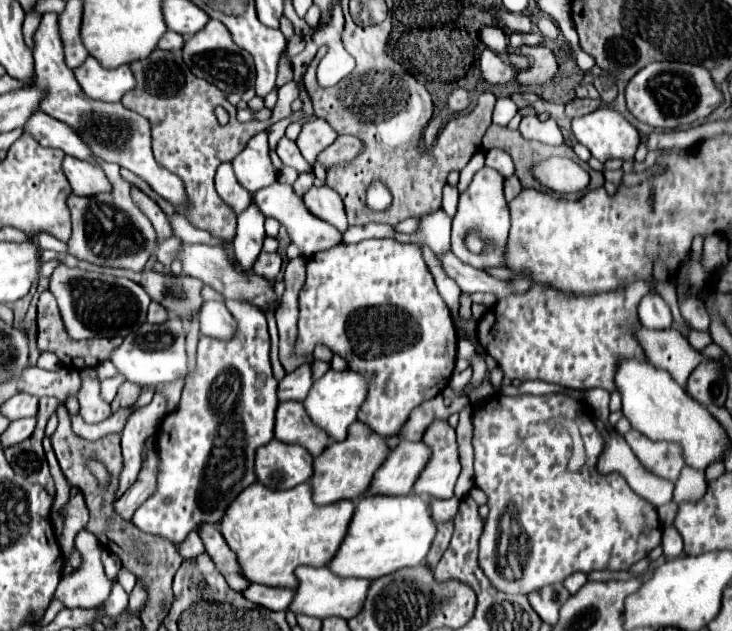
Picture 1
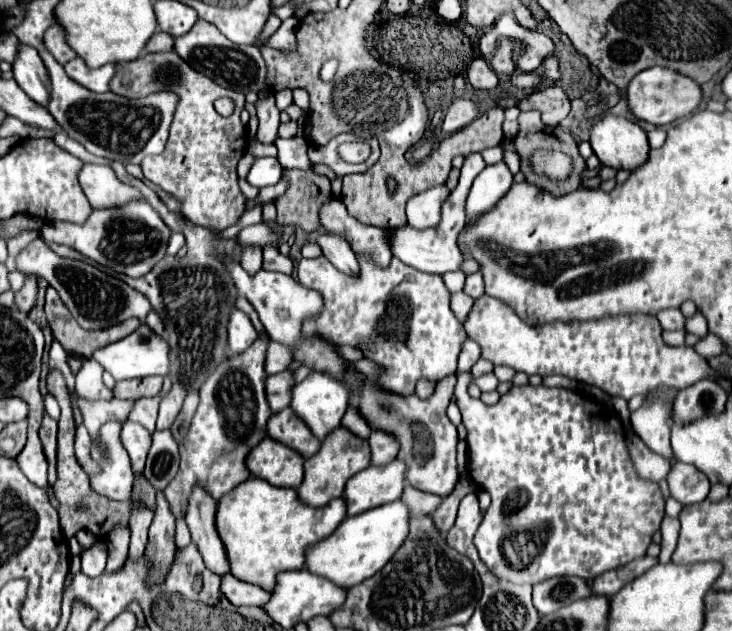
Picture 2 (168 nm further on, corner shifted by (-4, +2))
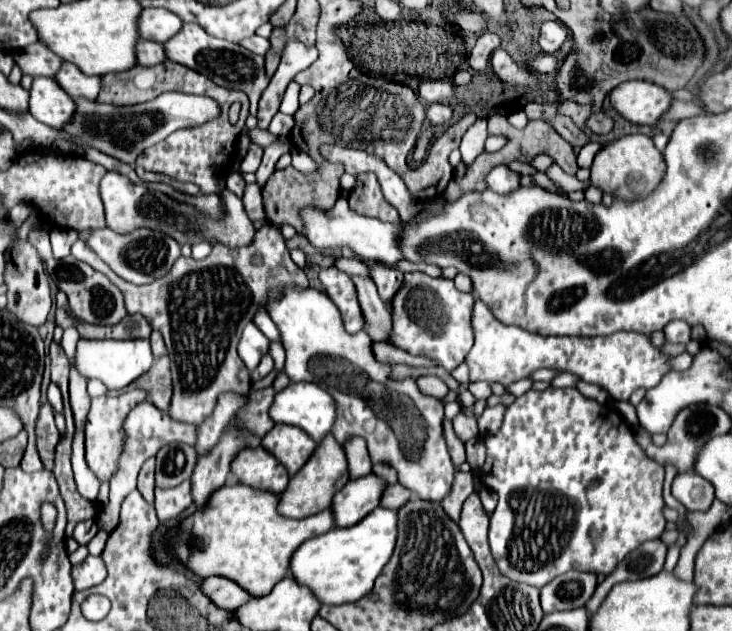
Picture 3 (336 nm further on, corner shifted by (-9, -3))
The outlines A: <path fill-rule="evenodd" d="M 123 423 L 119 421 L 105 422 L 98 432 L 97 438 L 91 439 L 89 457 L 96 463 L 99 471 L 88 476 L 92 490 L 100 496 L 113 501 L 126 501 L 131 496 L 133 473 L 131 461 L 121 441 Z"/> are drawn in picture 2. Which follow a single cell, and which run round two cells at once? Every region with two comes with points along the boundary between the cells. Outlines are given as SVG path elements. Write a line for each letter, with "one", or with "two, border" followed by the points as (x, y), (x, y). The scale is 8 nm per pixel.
A: one

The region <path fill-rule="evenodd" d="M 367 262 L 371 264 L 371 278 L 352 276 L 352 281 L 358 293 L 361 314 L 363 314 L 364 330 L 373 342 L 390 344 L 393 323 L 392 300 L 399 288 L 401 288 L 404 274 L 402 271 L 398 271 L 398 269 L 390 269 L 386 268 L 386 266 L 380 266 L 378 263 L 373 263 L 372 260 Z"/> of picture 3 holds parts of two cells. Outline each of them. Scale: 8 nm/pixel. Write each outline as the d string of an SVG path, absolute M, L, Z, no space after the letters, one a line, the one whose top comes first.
M372 260L367 262L371 264L371 278L374 285L377 286L379 296L383 300L386 309L392 312L392 300L399 288L401 288L404 274L398 269L390 269L386 268L386 266L380 266L378 263L373 263Z
M352 276L358 293L364 330L373 342L391 343L392 312L389 312L379 296L377 286L372 278Z

